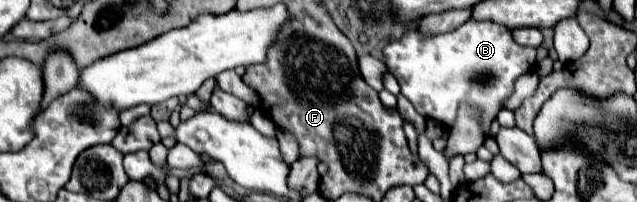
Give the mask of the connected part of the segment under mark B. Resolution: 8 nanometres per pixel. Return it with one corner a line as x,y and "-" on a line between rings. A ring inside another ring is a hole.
466,21
458,29
450,33
442,33
440,37
420,37
416,29
410,29
402,39
392,41
384,47
384,63
388,71
398,79
402,95
416,107
420,115
426,119
440,121
442,125
450,127
456,121
460,105
468,105
480,113
480,125
484,133
490,131
492,121
496,119
498,111
504,109
506,99
514,93
514,81
532,71
536,65
536,49
520,47
514,39
510,29
504,29
492,21

